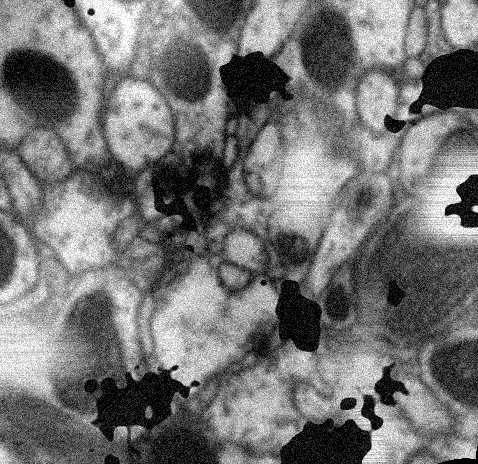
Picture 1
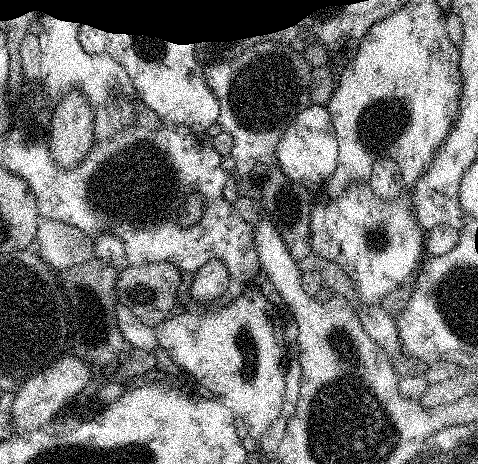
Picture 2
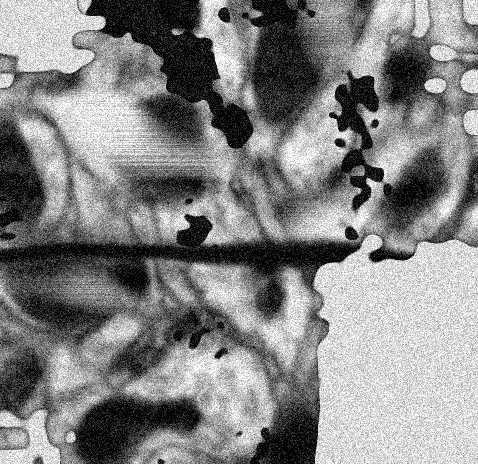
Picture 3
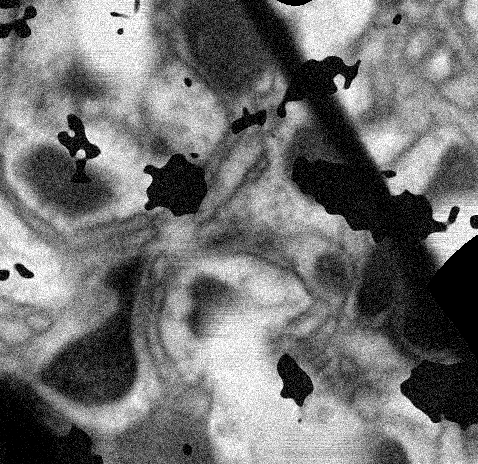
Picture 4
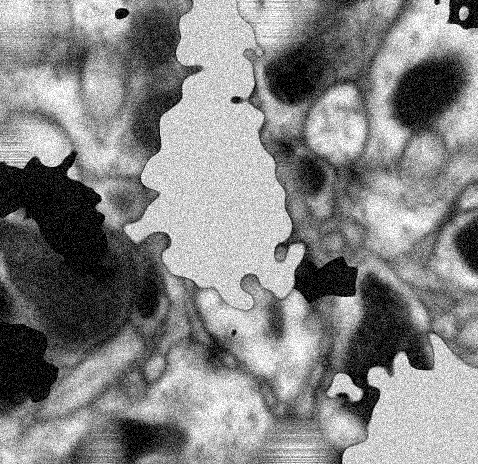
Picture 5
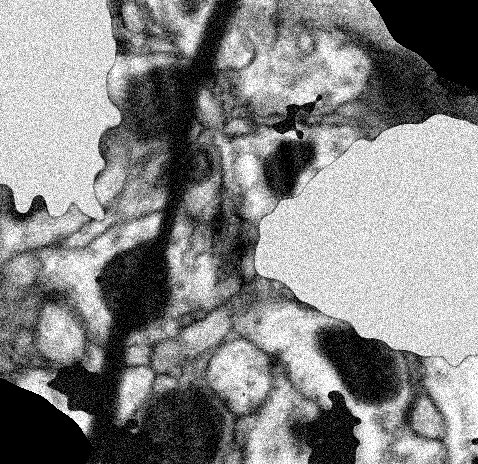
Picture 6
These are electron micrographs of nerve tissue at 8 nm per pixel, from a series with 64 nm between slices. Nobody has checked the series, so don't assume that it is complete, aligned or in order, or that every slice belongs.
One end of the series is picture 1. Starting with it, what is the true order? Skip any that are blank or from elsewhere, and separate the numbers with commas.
1, 5, 2, 3, 4, 6

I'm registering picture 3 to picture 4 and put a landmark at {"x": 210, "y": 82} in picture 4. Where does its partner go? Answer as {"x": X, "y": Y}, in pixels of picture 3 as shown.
{"x": 300, "y": 108}

